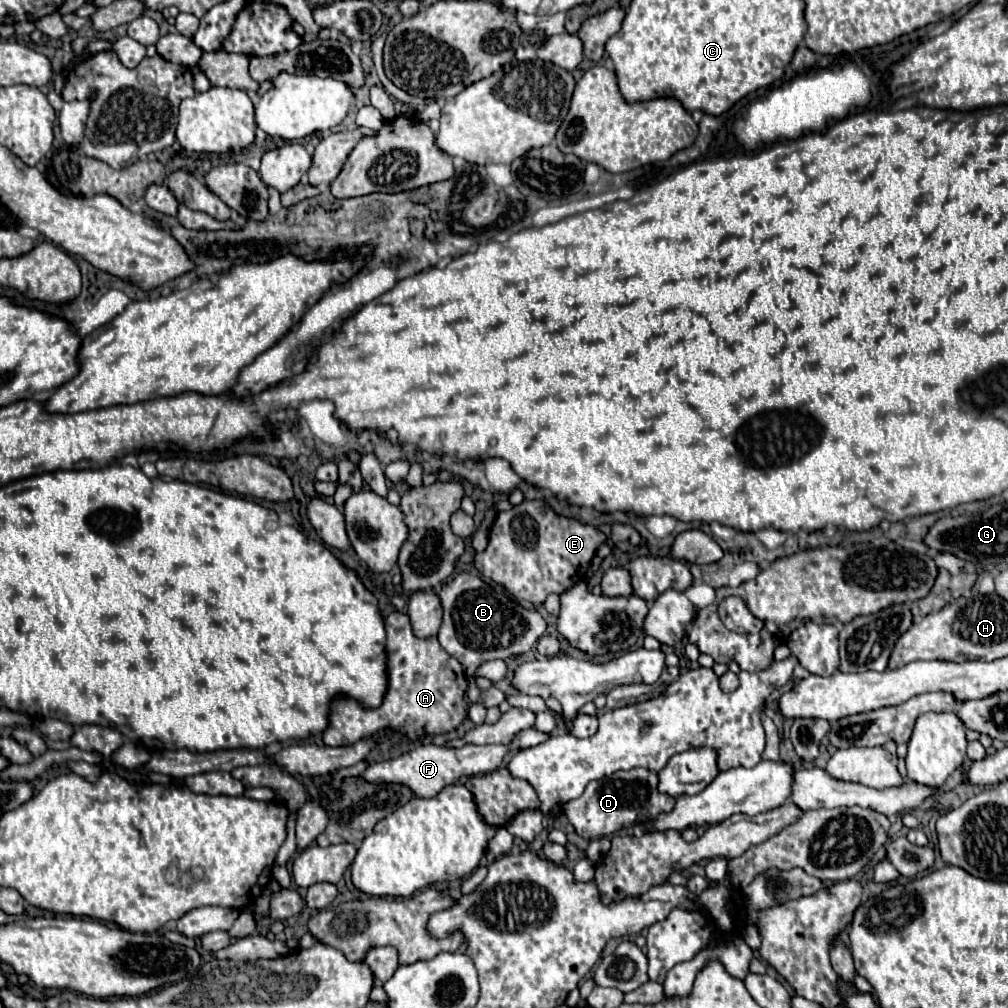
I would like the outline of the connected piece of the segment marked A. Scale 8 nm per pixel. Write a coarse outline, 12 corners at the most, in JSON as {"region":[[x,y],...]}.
{"region":[[406,614],[386,628],[378,708],[330,702],[326,746],[382,728],[412,740],[466,720],[462,666]]}

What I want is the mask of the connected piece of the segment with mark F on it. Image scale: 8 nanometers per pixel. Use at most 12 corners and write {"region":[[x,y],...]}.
{"region":[[532,726],[508,746],[418,744],[360,778],[434,798],[462,776],[500,768],[510,748],[544,740]]}

